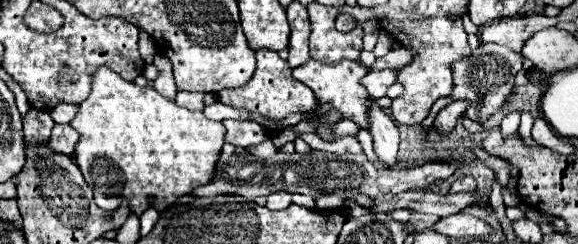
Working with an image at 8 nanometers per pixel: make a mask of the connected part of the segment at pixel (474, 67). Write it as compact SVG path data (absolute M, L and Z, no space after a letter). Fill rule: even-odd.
M482 43L476 51L472 51L470 57L454 63L454 99L470 99L470 107L466 109L464 117L474 121L486 121L504 101L512 95L514 77L522 69L524 57L520 53L512 53L504 49L502 45L486 45Z

